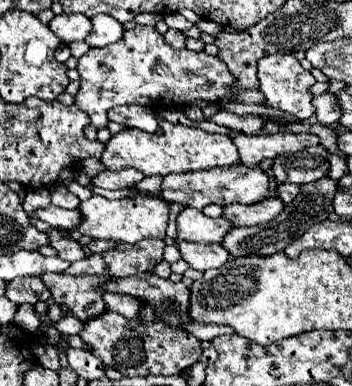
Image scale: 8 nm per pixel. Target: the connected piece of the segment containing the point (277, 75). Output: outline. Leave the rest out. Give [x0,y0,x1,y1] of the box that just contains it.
[257,54,315,122]

